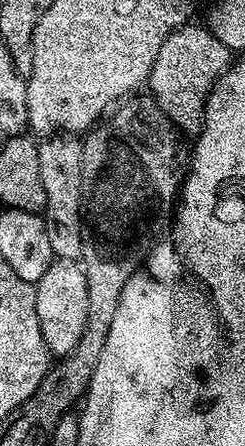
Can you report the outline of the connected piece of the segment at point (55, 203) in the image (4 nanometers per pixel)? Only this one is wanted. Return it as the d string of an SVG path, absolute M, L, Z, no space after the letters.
M47 136L42 141L38 143L39 155L37 156L37 164L41 167L41 184L45 184L45 204L41 211L45 232L49 235L49 244L53 248L56 258L75 260L83 252L83 245L81 244L81 228L83 227L83 213L81 212L81 156L83 155L83 143L75 136Z

